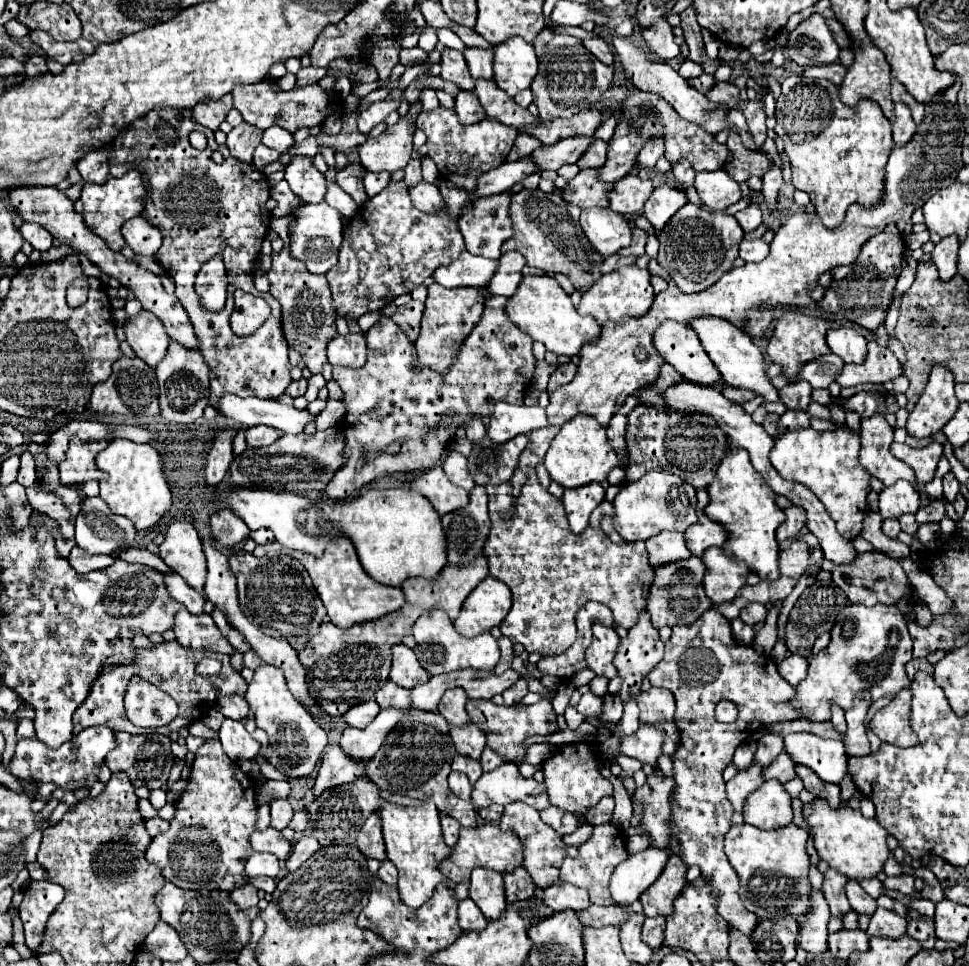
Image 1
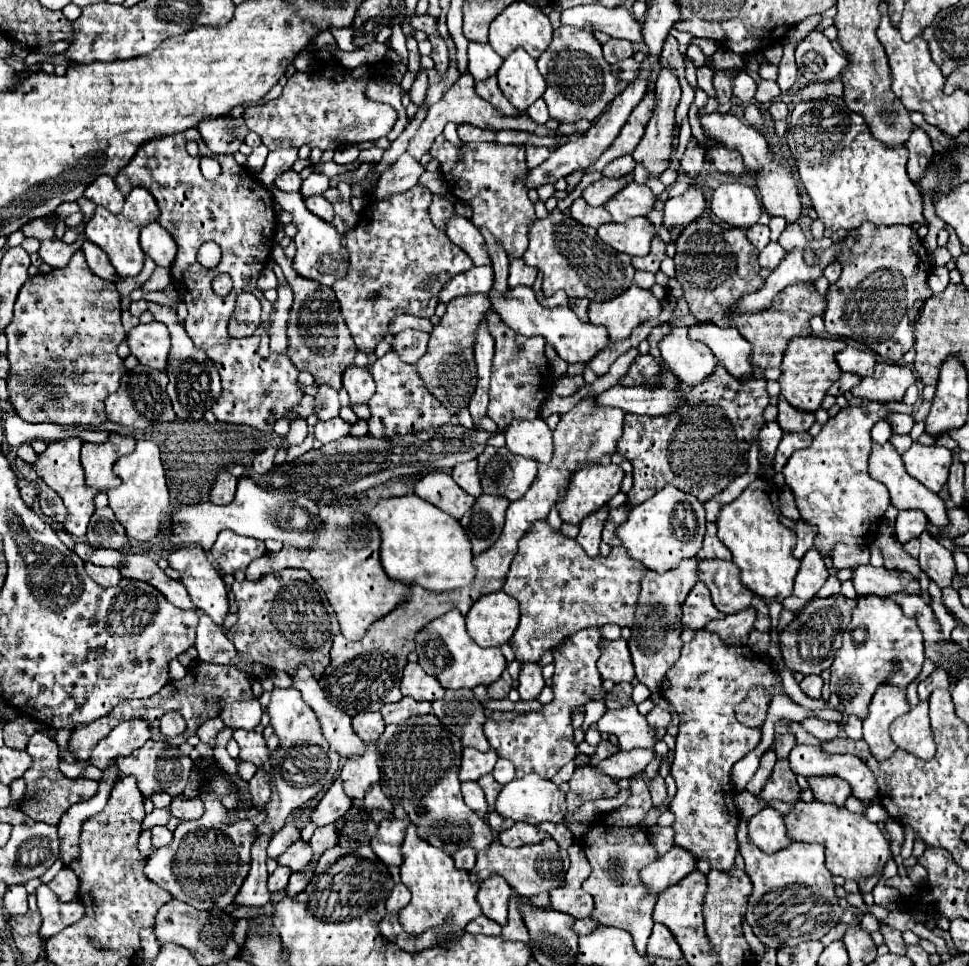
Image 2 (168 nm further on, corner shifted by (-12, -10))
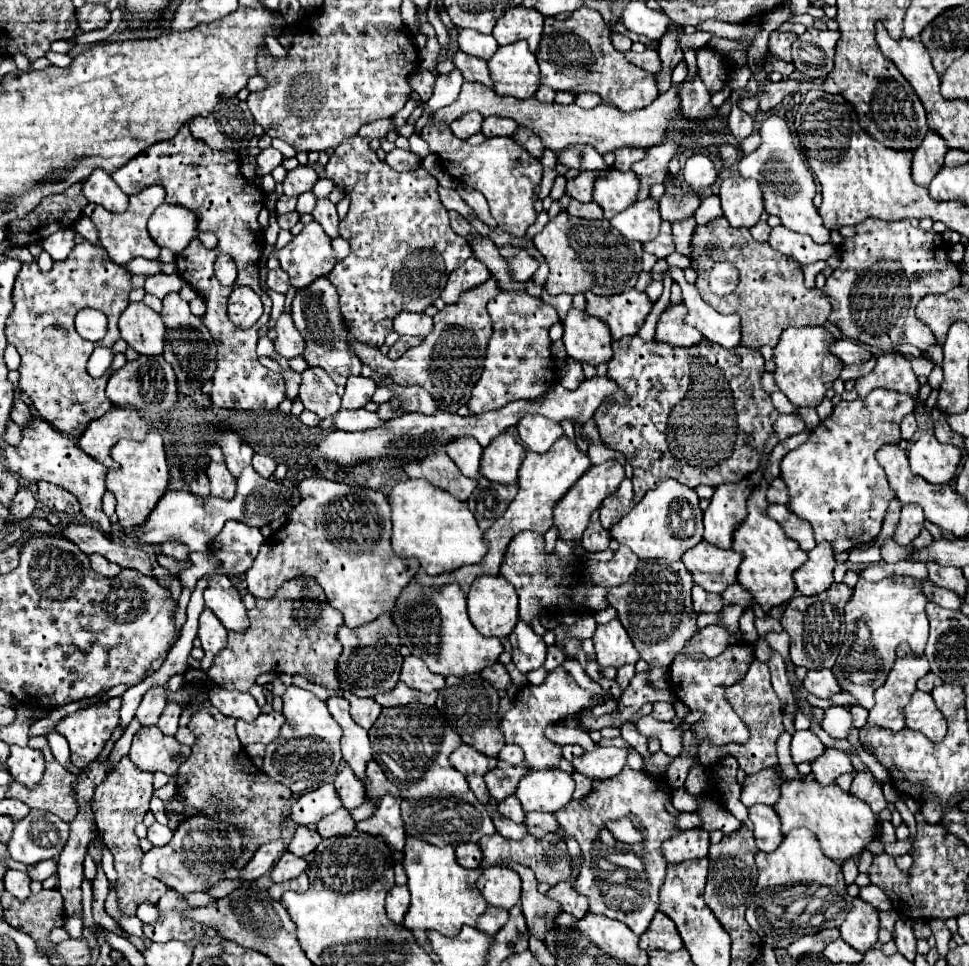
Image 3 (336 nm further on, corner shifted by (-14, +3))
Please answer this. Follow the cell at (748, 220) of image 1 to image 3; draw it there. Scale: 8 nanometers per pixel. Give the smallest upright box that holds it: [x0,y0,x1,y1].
[751,220,771,242]

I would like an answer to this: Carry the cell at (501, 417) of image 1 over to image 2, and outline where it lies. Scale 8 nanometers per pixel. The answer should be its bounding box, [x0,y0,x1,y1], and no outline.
[505,417,553,463]

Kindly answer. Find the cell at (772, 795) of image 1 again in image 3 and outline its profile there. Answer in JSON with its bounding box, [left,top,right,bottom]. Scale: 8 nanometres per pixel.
[749,804,783,852]

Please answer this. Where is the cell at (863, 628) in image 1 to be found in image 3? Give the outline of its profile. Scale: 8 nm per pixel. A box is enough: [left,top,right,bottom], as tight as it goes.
[831,576,929,708]

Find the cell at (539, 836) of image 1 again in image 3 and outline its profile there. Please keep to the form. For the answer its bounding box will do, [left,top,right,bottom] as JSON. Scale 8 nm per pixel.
[493,816,529,840]

